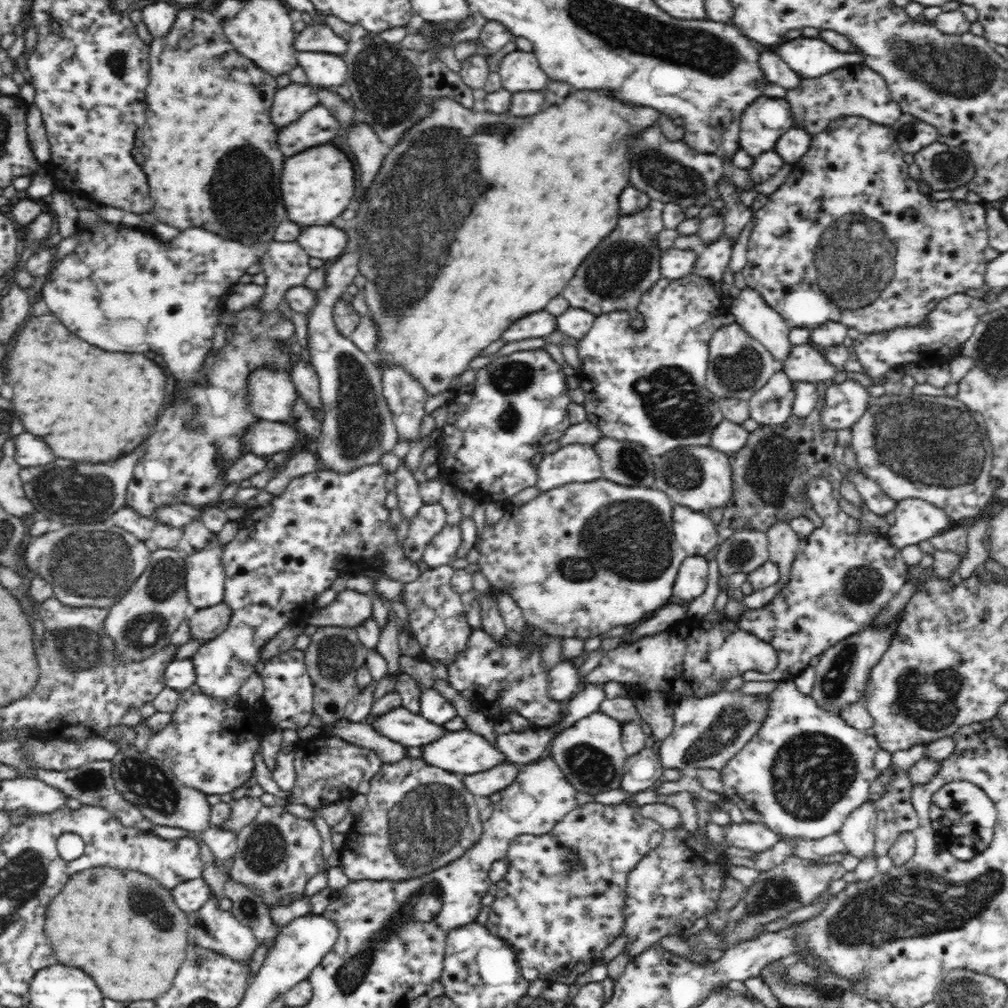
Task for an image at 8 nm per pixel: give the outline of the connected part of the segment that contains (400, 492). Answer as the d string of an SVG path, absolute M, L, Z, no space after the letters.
M401 463L395 470L396 484L394 490L398 497L397 507L400 508L402 517L409 522L424 504L419 493L419 482L416 481L412 473L404 463Z

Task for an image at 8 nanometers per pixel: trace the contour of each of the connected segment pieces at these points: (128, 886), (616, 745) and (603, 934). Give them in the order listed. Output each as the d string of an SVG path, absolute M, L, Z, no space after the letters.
M112 865L74 871L50 900L44 916L44 932L52 940L53 954L58 963L76 966L86 974L92 974L102 994L116 1002L154 999L172 986L190 943L187 928L187 913L179 909L170 889L164 887L154 875L144 874L132 867Z
M600 710L594 712L556 735L549 754L577 792L596 795L616 790L620 788L624 764L628 758L622 744L622 723Z
M596 801L569 811L549 834L530 836L523 833L508 846L503 859L507 865L504 878L500 882L490 882L486 887L488 893L495 896L490 905L487 929L512 947L526 980L572 984L577 976L588 972L601 960L604 949L621 934L626 924L623 908L627 875L650 851L660 847L666 833L662 825L644 818L628 803L604 805Z

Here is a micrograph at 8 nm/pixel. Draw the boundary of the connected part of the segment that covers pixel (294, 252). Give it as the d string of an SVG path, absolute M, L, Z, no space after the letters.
M272 241L268 244L261 261L267 281L265 294L258 303L260 311L276 310L286 290L304 284L313 264L311 256L297 242Z

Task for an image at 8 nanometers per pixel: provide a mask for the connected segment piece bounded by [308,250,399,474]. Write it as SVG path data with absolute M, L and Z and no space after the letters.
M344 253L326 272L326 290L318 290L318 306L308 313L308 340L311 364L314 364L320 383L320 402L324 404L322 438L316 441L316 452L324 466L336 474L348 474L366 465L378 464L384 453L392 452L398 442L392 413L383 395L382 371L375 360L356 347L349 337L338 334L334 311L347 286L358 276L356 269L360 253Z

